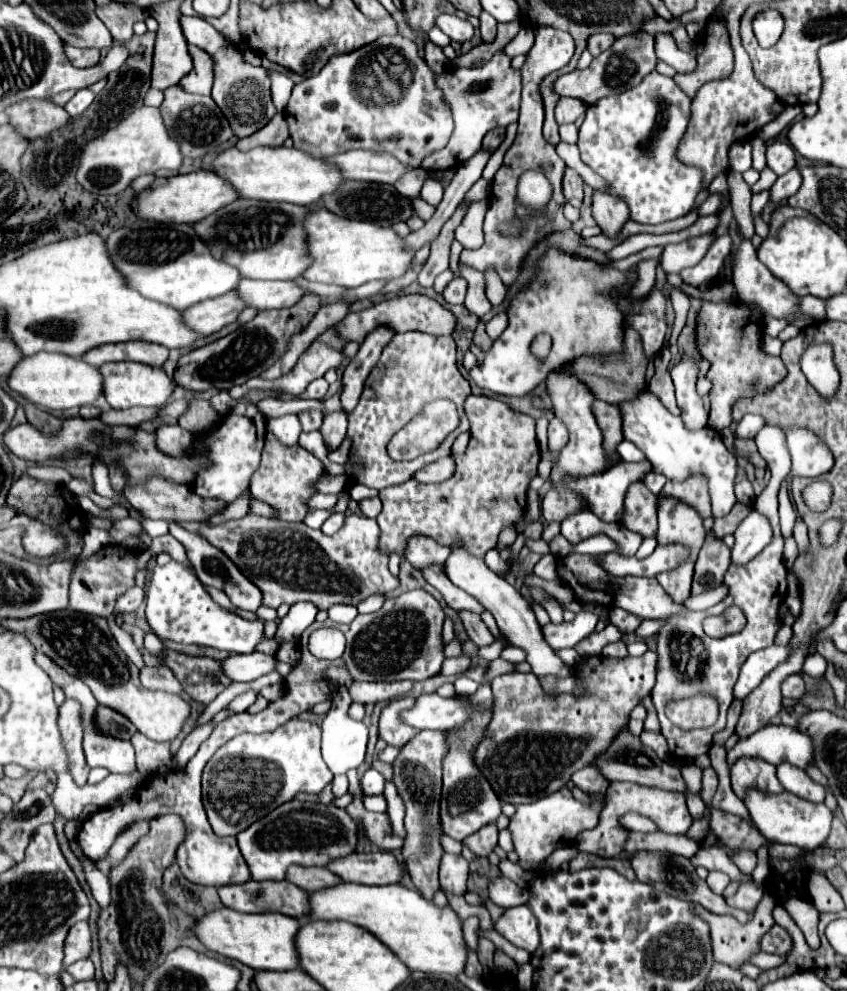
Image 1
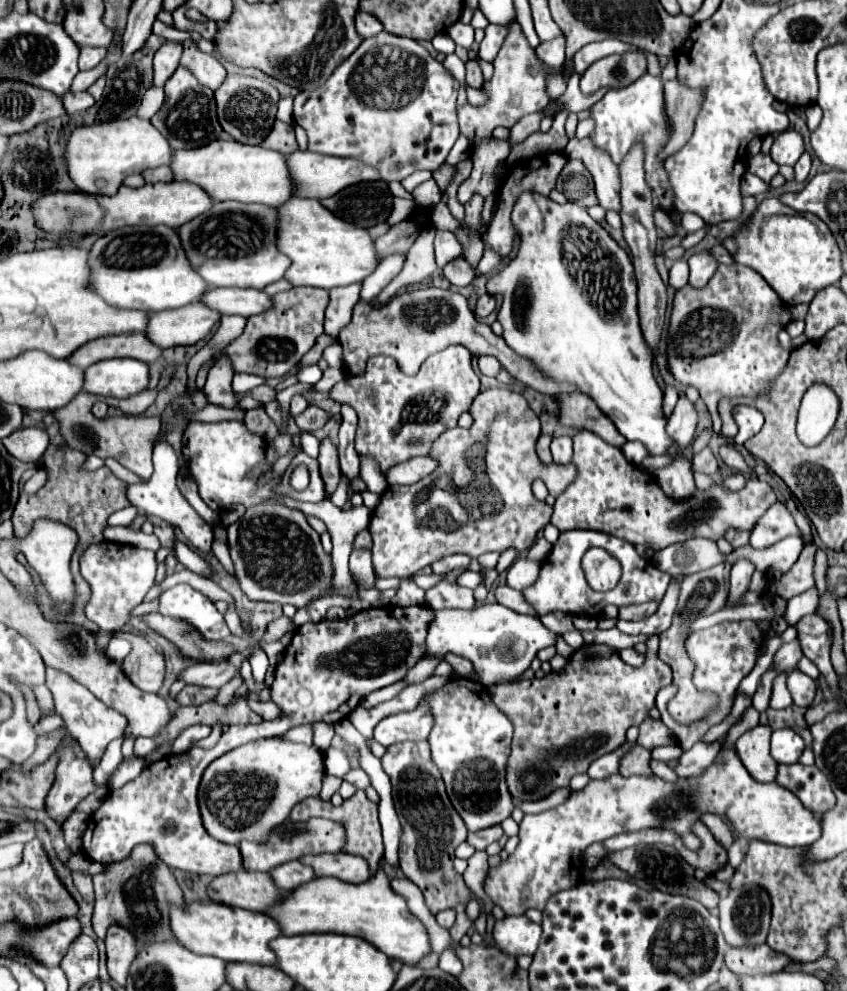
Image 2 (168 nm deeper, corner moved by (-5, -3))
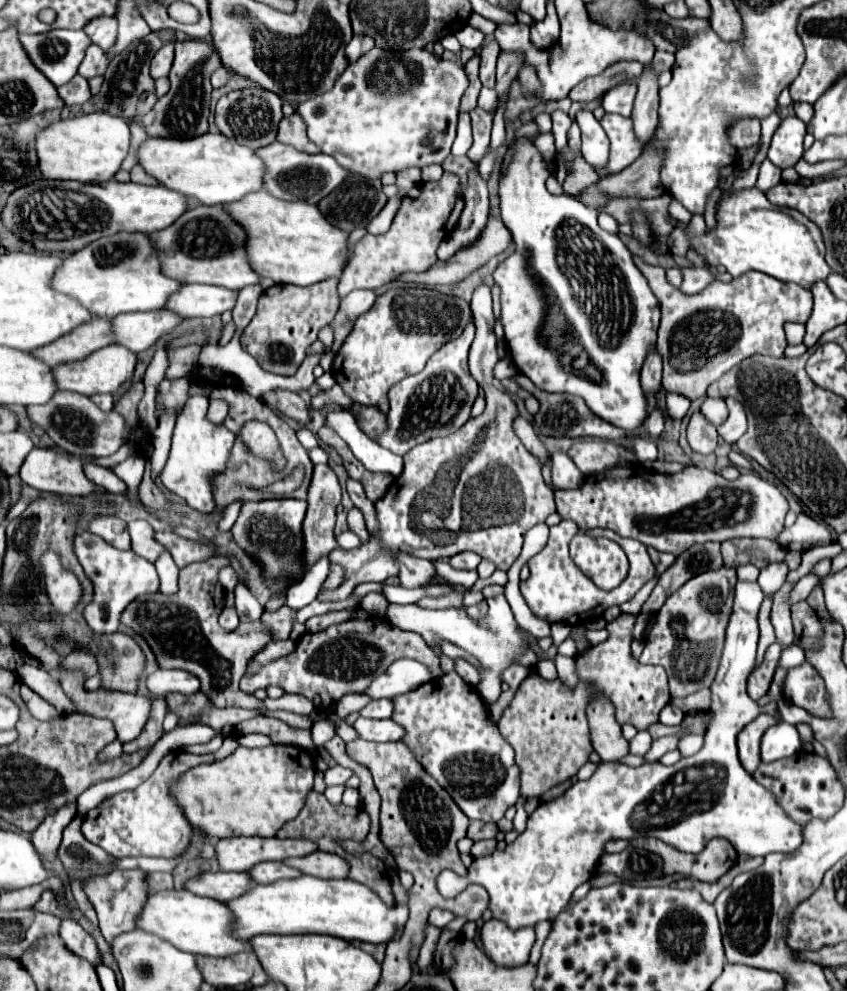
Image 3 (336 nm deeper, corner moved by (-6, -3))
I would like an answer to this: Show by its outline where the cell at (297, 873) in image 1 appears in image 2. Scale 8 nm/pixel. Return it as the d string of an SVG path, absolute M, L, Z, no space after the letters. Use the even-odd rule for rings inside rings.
M297 860L289 862L289 864L279 864L277 868L273 868L273 872L269 872L273 876L273 882L277 884L277 888L291 892L293 888L297 888L299 884L305 884L309 880L315 878L313 870L299 864Z

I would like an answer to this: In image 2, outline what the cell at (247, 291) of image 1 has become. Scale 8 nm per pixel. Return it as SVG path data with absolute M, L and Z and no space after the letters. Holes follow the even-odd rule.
M209 288L209 292L201 296L201 302L215 312L249 318L253 314L265 312L271 306L271 296L255 288Z

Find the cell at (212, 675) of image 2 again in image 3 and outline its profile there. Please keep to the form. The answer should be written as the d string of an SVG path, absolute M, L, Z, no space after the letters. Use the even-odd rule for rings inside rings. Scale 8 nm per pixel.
M156 670L148 676L146 684L154 696L166 696L170 692L194 694L200 690L200 680L186 670Z

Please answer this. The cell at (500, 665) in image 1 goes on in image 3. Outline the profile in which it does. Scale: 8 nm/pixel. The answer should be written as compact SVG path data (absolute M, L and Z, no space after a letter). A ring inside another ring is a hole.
M358 718L354 722L354 728L360 734L360 738L370 742L390 742L390 740L402 740L406 736L406 730L392 718L388 720Z

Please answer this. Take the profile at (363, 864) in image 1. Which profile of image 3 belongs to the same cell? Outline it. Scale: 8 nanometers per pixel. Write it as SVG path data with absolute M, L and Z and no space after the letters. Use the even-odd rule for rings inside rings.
M320 850L302 858L286 858L284 862L316 878L348 878L350 874L350 862L346 858Z

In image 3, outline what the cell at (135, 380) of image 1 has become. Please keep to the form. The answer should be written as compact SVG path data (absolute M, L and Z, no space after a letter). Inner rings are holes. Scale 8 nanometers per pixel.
M114 344L114 348L102 348L102 352L94 352L94 356L82 360L82 364L66 364L62 368L54 368L58 376L58 388L60 390L72 390L80 392L84 396L94 394L114 394L118 392L128 380L132 380L134 368L136 368L136 354L128 348L122 348L120 344Z

